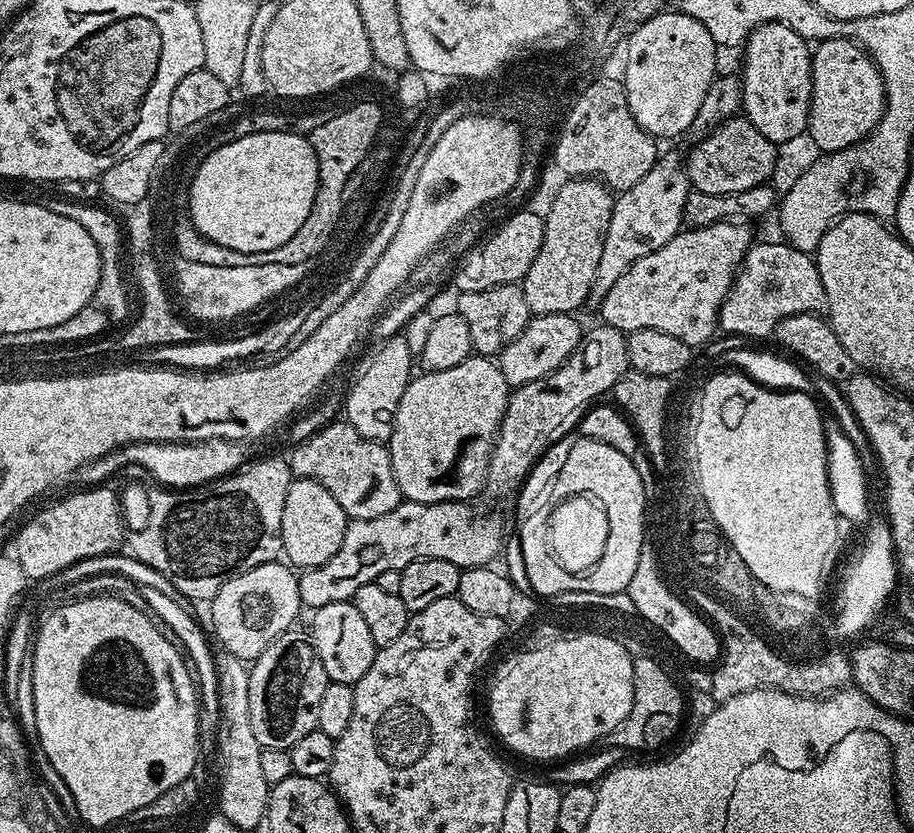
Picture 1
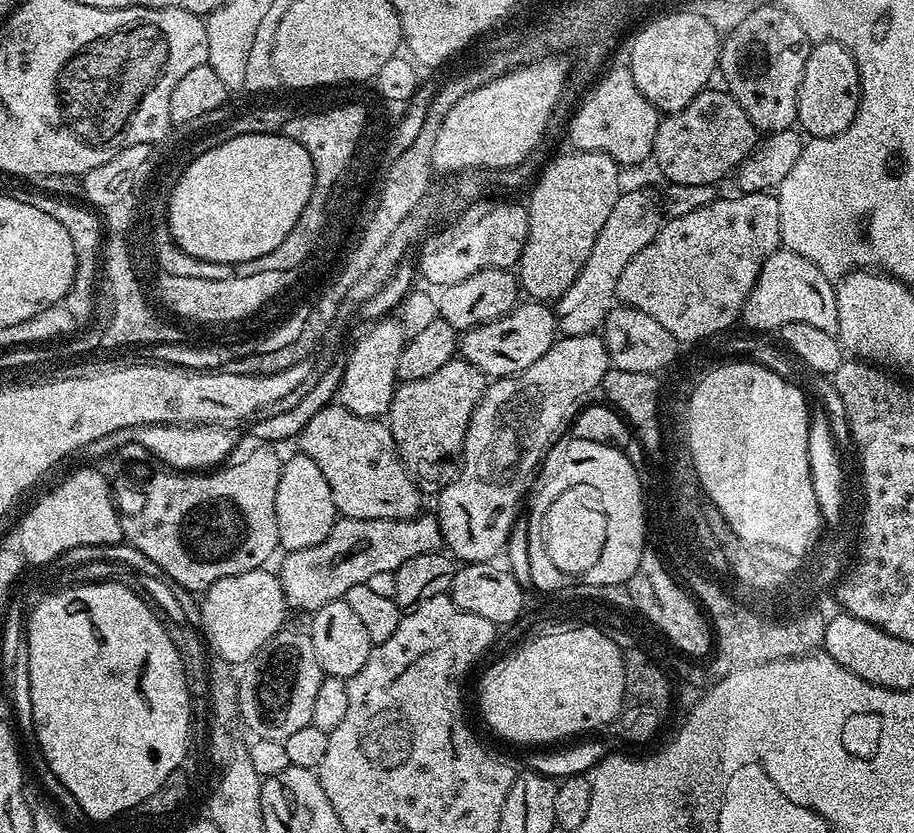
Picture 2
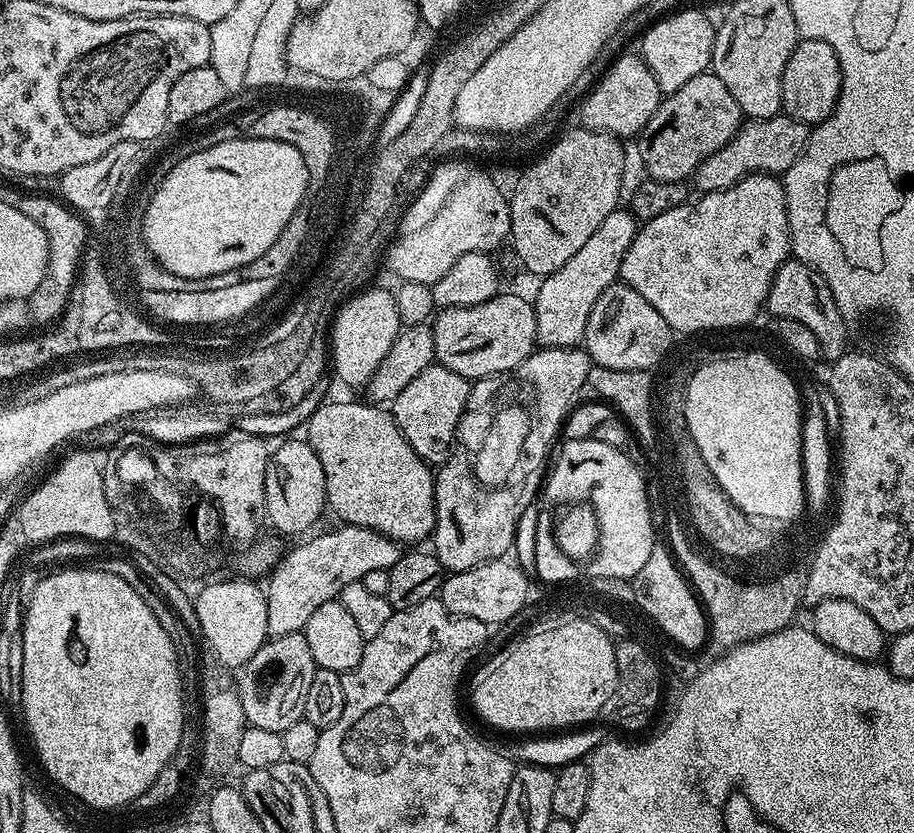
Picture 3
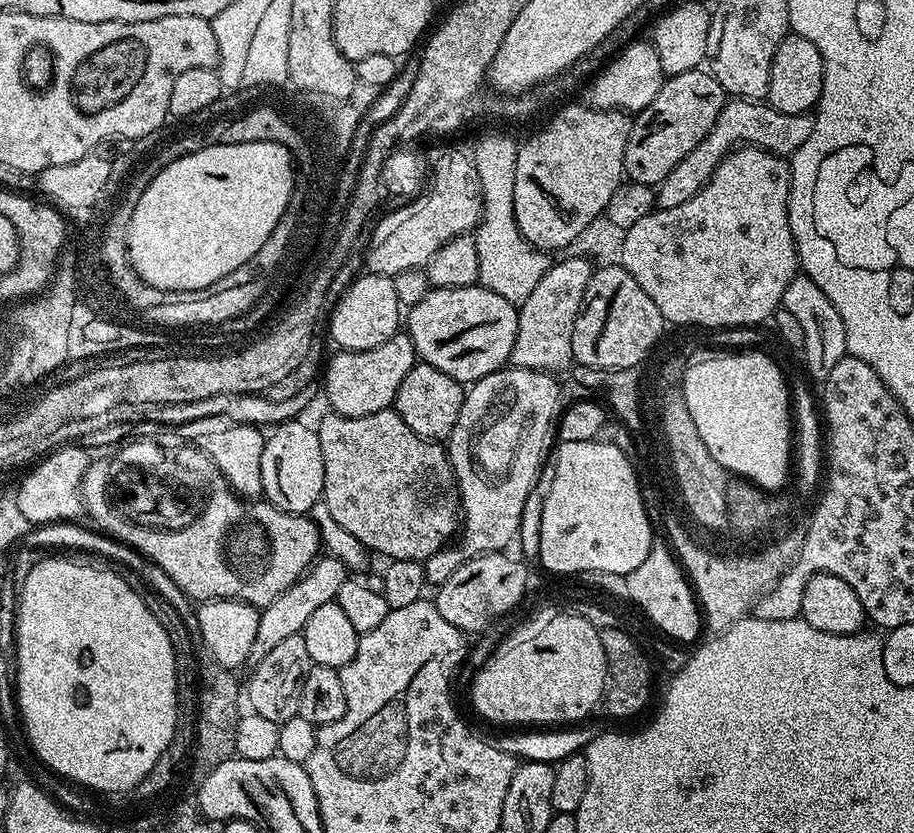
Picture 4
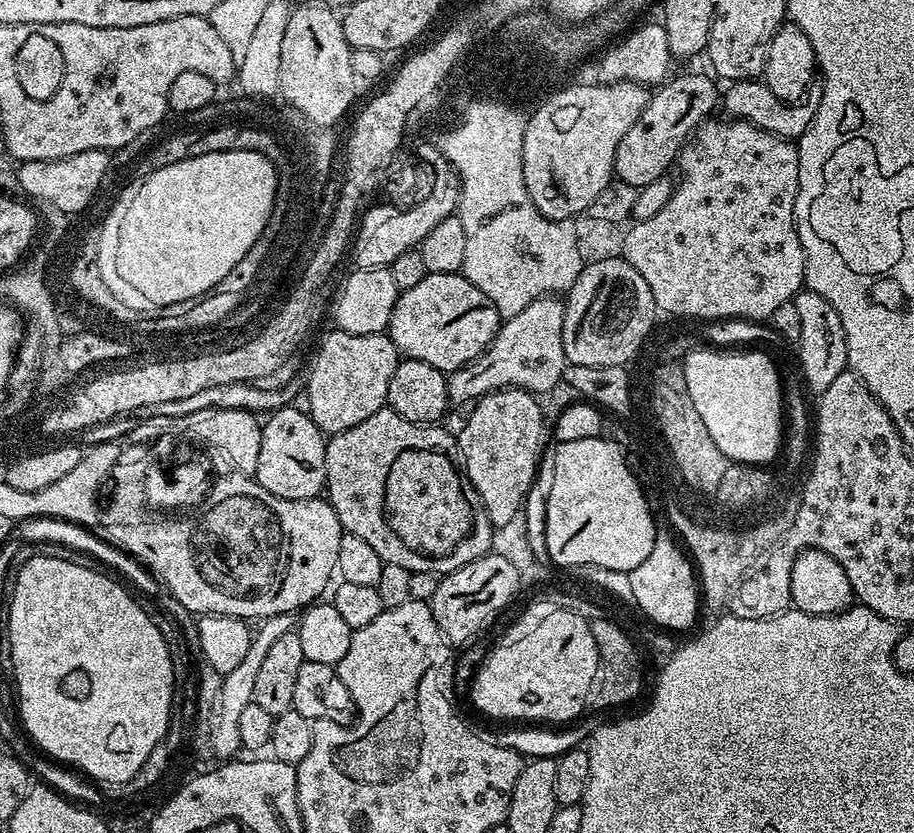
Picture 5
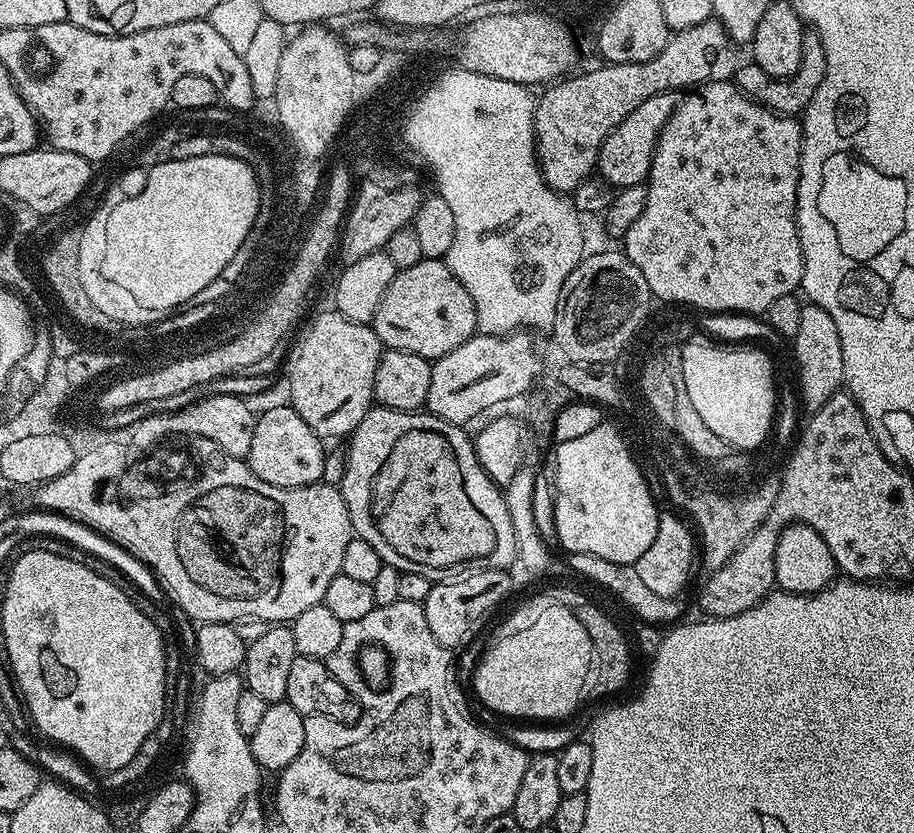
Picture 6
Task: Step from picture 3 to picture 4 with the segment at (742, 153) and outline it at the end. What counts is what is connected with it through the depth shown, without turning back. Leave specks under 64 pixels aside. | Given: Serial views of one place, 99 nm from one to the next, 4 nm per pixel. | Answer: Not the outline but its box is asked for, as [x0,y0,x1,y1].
[655,98,815,209]

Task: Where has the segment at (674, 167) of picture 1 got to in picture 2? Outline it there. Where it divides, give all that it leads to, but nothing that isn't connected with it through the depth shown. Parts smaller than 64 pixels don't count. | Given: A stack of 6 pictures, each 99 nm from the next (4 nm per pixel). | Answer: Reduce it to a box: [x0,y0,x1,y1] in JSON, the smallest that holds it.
[555,191,662,336]

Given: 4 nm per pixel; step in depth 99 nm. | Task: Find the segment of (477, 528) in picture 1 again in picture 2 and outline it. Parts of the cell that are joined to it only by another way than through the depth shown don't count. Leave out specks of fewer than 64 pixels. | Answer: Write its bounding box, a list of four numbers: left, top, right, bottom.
[278,514,444,612]

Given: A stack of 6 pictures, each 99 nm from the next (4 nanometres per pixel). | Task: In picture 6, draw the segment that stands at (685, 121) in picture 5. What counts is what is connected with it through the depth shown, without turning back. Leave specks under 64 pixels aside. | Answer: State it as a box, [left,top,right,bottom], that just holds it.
[596,92,678,189]

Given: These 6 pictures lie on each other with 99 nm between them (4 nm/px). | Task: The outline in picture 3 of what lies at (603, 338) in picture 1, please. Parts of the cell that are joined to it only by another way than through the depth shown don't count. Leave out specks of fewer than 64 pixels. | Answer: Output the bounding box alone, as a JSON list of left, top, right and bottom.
[430,346,593,573]

